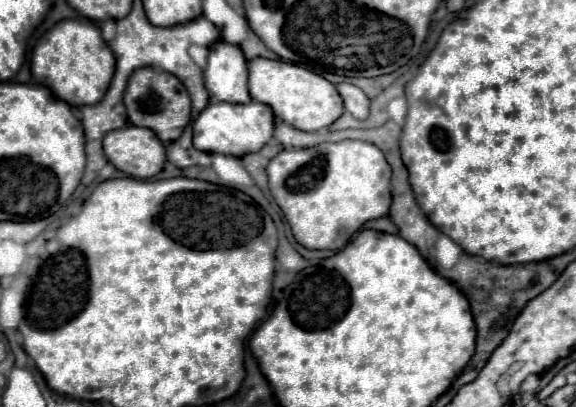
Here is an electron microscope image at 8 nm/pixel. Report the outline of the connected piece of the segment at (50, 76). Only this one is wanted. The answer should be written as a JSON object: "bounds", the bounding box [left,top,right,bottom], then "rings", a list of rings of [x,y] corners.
{"bounds":[31,19,115,107],"rings":[[[65,19],[49,29],[35,45],[31,57],[33,83],[45,85],[55,99],[71,107],[95,105],[103,99],[115,71],[115,57],[101,37],[101,31],[87,19]]]}

